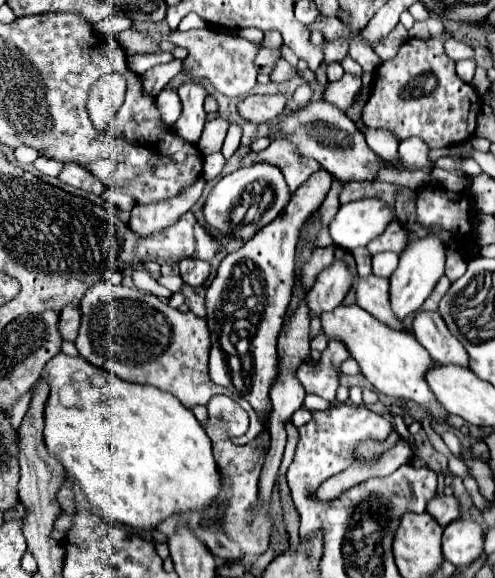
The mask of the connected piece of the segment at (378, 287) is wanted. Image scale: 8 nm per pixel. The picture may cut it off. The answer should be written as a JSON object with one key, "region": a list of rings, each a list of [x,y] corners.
{"region":[[[375,274],[367,278],[359,278],[357,282],[357,304],[367,310],[371,316],[377,320],[383,320],[389,328],[395,330],[409,330],[405,328],[403,322],[393,314],[391,304],[389,304],[389,280],[379,278]]]}

